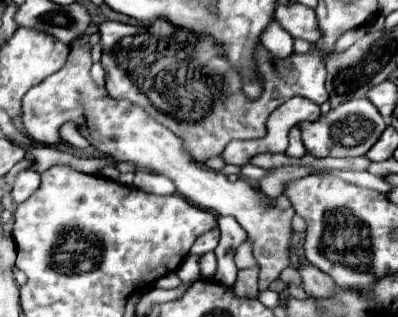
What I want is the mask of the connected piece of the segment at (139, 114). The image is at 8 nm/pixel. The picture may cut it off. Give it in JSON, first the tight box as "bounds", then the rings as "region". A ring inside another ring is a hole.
{"bounds":[22,43,294,291],"region":[[[90,43],[72,47],[66,65],[26,93],[22,103],[22,125],[30,139],[42,145],[60,145],[60,127],[64,123],[74,123],[78,133],[86,137],[100,153],[172,179],[176,191],[200,209],[212,209],[216,215],[232,215],[254,241],[254,257],[260,263],[260,291],[268,289],[268,285],[278,279],[280,271],[290,265],[290,241],[294,233],[294,209],[290,201],[284,195],[276,199],[262,195],[262,191],[254,189],[254,185],[244,177],[230,183],[226,175],[196,163],[184,149],[178,135],[160,125],[140,105],[110,97],[108,91],[92,79],[90,51]]]}

